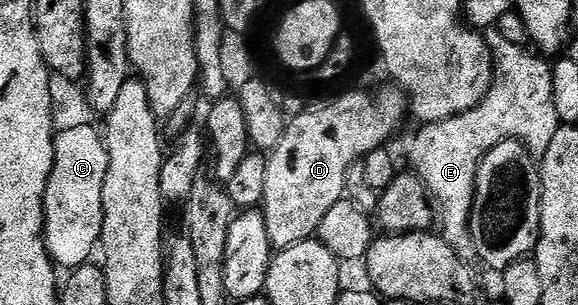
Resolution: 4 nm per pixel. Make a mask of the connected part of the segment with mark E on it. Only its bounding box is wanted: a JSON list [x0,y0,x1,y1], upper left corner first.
[411,27,561,255]

